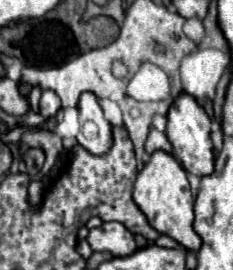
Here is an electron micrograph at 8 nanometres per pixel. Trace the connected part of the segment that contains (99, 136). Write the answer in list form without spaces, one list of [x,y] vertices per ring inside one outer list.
[[[84,93],[78,103],[80,133],[78,143],[92,155],[106,155],[112,147],[112,125],[104,119],[102,107],[92,93]]]

